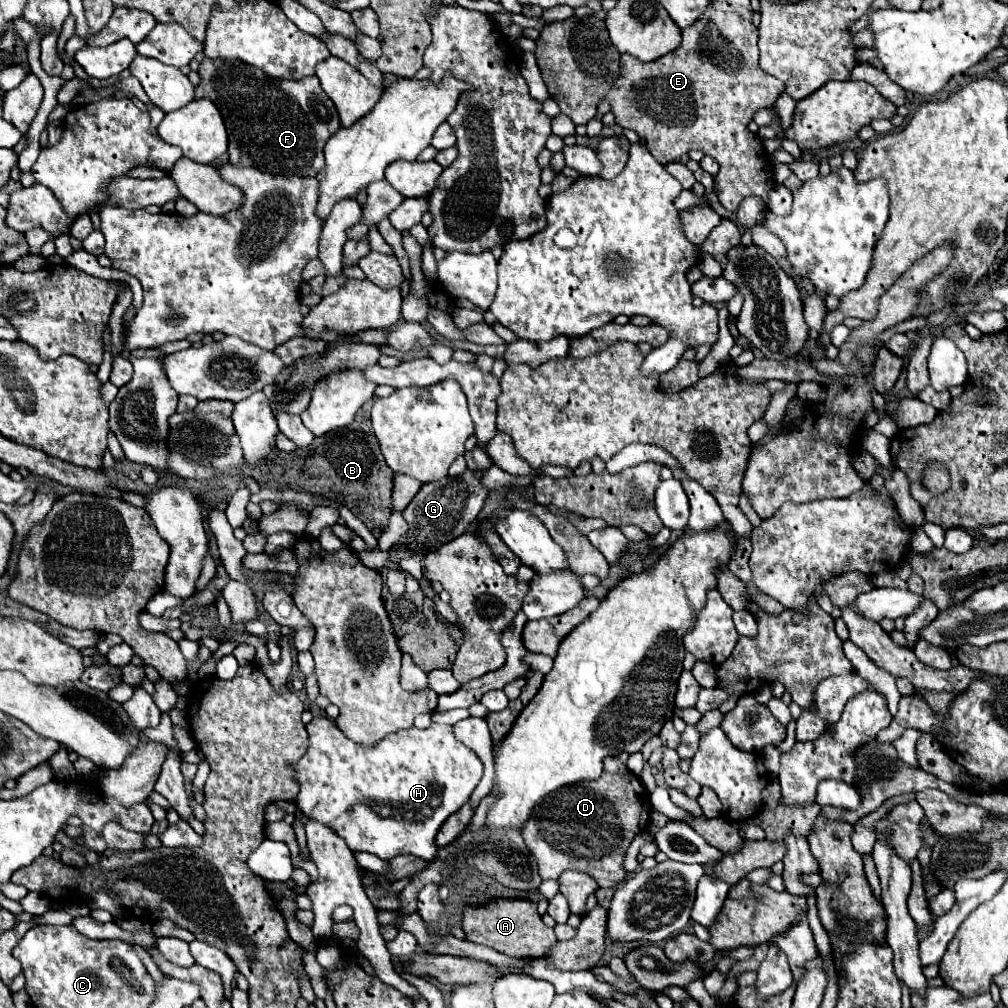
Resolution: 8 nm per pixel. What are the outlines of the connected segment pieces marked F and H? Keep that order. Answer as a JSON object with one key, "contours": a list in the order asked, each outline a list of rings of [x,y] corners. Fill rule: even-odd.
{"contours":[[[[205,57],[199,65],[201,83],[195,87],[195,97],[209,97],[225,119],[225,127],[229,133],[229,161],[257,167],[259,171],[271,175],[309,175],[315,177],[323,167],[323,147],[327,139],[341,127],[337,109],[333,101],[321,89],[319,79],[303,77],[299,81],[273,79],[267,77],[261,69],[243,63],[243,61],[225,61],[225,59],[209,59]]],[[[313,717],[305,729],[309,735],[307,751],[293,765],[295,779],[299,783],[299,793],[295,799],[297,809],[301,809],[301,813],[309,819],[333,829],[345,839],[351,851],[367,851],[381,859],[393,859],[395,855],[415,855],[425,861],[435,859],[435,835],[439,827],[451,813],[467,803],[483,775],[483,763],[469,747],[455,739],[453,729],[437,723],[423,731],[411,727],[387,735],[373,747],[353,743],[327,717]],[[373,805],[381,805],[387,813],[377,813]]]]}

